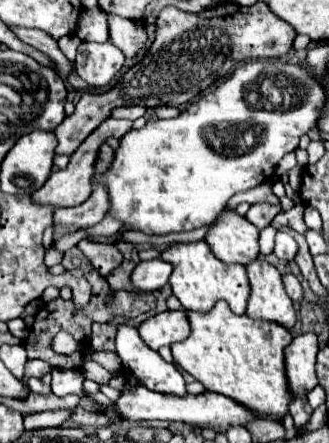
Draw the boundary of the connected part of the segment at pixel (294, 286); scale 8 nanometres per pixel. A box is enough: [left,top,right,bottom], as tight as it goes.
[283,274,303,302]

